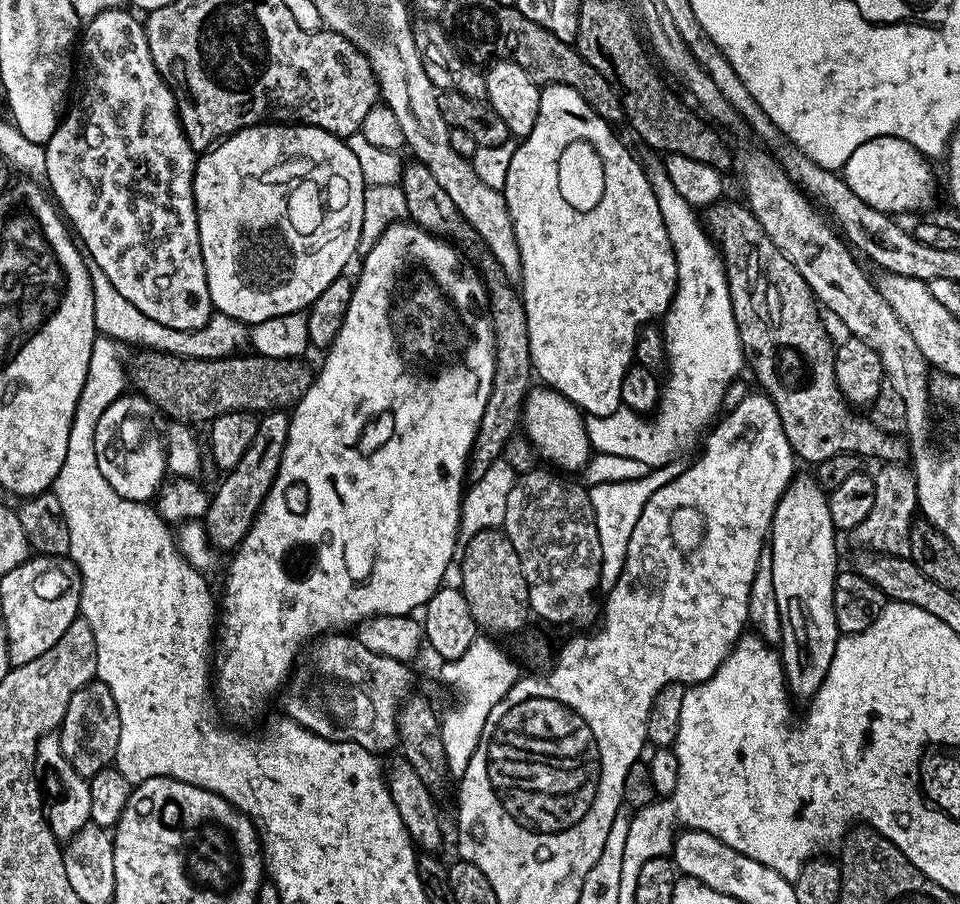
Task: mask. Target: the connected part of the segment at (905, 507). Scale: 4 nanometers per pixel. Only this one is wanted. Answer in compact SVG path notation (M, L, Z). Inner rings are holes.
M898 462L885 463L882 465L884 467L873 475L875 494L870 513L858 526L849 529L846 534L854 548L861 546L873 551L884 552L888 556L910 558L910 537L914 533L912 522L918 512L917 484L913 471L899 464Z

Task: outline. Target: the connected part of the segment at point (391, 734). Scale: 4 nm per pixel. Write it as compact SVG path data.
M328 634L313 639L303 649L302 659L295 665L282 692L284 708L288 711L285 712L287 719L301 724L314 734L325 736L327 740L349 740L367 752L383 754L387 748L395 749L398 744L396 715L400 712L400 705L408 699L408 687L412 684L412 672L408 668L411 667L405 661L366 650L366 646L362 646L362 642L352 634Z

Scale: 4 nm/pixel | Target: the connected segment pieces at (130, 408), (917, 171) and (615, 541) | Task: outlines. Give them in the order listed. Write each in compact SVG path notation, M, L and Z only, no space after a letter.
M125 394L119 396L96 423L94 454L98 458L98 470L102 470L102 478L114 486L116 493L127 500L151 501L165 483L168 459L164 453L162 424L155 416L158 410L145 396Z
M883 135L858 146L847 159L840 174L850 190L882 212L912 212L930 207L936 196L936 184L927 157L905 139Z
M652 478L631 480L630 482L614 482L613 484L594 484L588 488L588 497L594 510L594 518L598 526L598 540L602 542L602 570L600 571L600 588L613 588L624 569L630 546L630 534L634 534L634 526L638 526L638 518L642 518L642 510L646 510L646 502L654 494L658 486Z

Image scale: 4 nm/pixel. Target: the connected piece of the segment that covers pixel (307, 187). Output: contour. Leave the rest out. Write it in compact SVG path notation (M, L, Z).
M261 122L252 125L251 128L243 128L240 132L233 132L232 135L224 137L223 140L212 145L197 159L196 169L192 175L192 189L194 190L194 202L196 203L196 221L198 222L198 238L200 239L200 249L202 250L202 262L206 266L206 282L210 286L210 298L212 299L212 307L216 312L226 314L235 320L241 320L243 324L253 325L258 322L266 322L266 318L278 318L282 314L294 314L295 312L304 312L311 304L316 301L318 294L322 294L322 290L326 290L326 286L330 286L330 282L334 282L334 278L338 278L345 271L344 268L351 262L351 256L357 255L359 234L362 231L362 210L363 210L363 194L365 190L364 179L362 178L362 169L358 167L358 158L354 158L354 154L350 151L350 146L341 137L330 134L321 128L312 128L309 124L298 124L295 122Z

